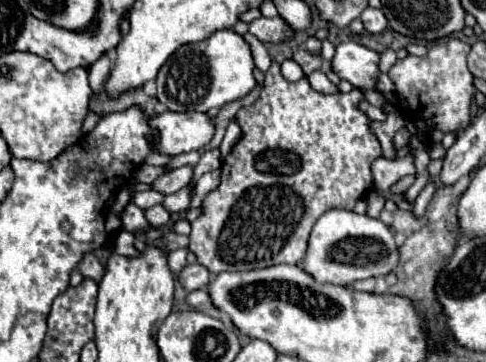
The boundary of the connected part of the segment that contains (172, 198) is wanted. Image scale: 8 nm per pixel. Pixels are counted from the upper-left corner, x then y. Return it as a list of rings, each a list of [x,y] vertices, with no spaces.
[[[183,187],[181,191],[177,191],[177,193],[173,193],[173,195],[165,195],[163,207],[165,207],[169,213],[187,209],[187,207],[189,207],[189,187]]]

